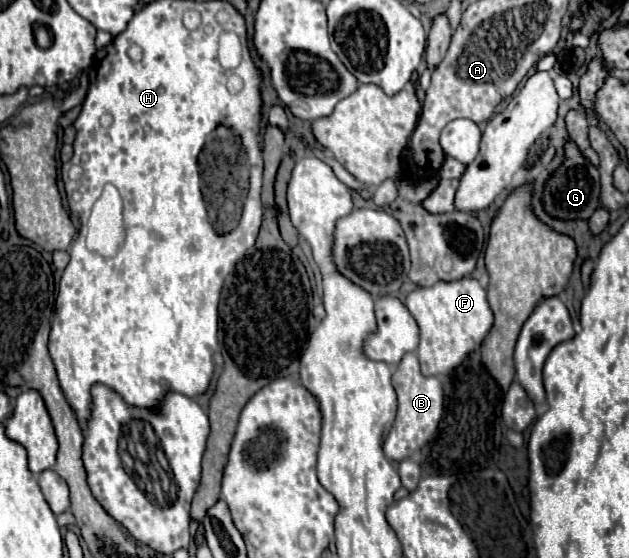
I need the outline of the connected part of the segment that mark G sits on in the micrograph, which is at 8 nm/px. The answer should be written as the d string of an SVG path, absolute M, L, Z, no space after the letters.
M569 138L563 148L563 162L545 182L543 188L543 208L551 218L557 220L589 220L591 214L599 208L599 196L601 196L601 180L599 180L599 168L591 164L581 148Z

